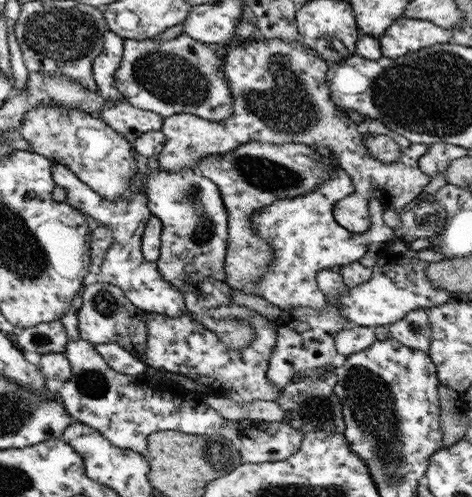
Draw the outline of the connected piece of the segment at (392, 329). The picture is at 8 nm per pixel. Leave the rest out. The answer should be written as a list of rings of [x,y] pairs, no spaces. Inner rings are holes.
[[[424,309],[411,310],[397,323],[387,325],[392,339],[408,348],[427,353],[432,338],[428,314]]]

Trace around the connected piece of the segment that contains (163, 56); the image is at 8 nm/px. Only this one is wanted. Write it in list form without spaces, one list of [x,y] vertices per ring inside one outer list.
[[[180,34],[171,40],[123,40],[123,57],[115,73],[119,94],[134,108],[167,118],[172,114],[195,114],[212,121],[224,121],[234,112],[231,90],[223,77],[222,54]]]

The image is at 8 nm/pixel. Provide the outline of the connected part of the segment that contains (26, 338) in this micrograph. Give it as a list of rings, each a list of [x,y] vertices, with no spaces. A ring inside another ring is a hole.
[[[59,320],[37,324],[12,332],[15,343],[22,352],[64,353],[68,342],[67,330]]]

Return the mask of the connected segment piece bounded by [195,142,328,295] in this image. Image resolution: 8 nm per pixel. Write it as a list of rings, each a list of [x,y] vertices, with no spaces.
[[[248,142],[224,155],[200,159],[195,168],[219,185],[229,212],[230,243],[226,254],[226,282],[232,289],[256,294],[256,283],[272,265],[272,248],[252,230],[251,215],[277,200],[299,197],[314,191],[326,176],[324,164],[314,164],[312,149],[306,144],[263,144]]]

